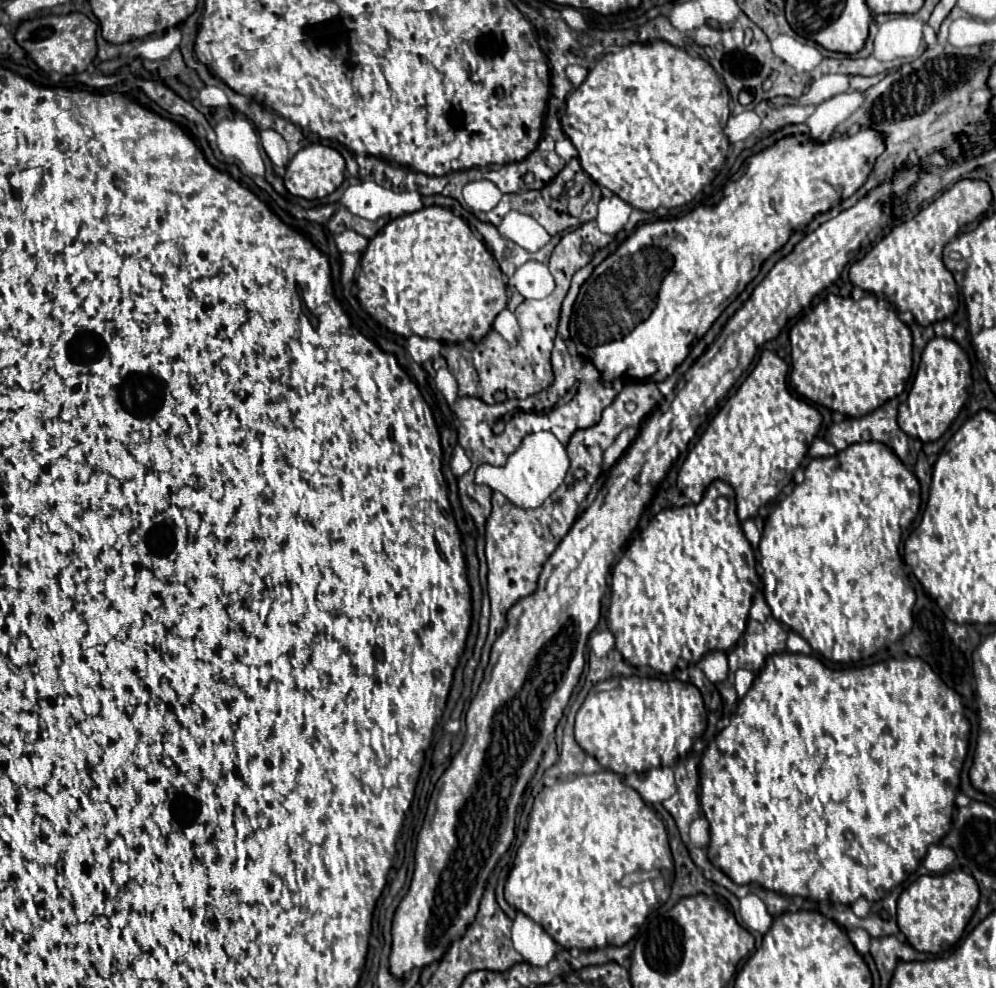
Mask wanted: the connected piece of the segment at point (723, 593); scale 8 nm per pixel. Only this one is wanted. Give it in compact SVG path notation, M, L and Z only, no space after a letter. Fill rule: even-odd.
M717 480L717 482L711 482L711 486L705 490L703 500L699 504L687 504L687 506L681 506L681 508L665 508L665 510L661 510L649 522L649 526L625 548L623 556L619 558L619 562L615 564L613 574L611 574L611 604L609 604L609 616L607 616L609 618L609 630L613 632L613 636L617 640L617 650L623 654L623 658L629 664L633 664L633 666L651 666L657 672L671 674L675 668L685 668L687 664L695 664L701 656L705 656L711 650L723 650L723 652L731 650L739 642L741 634L745 632L747 618L749 618L749 608L753 604L755 590L757 590L755 556L753 556L751 544L747 542L747 538L745 538L745 534L741 530L741 522L737 520L737 514L735 514L735 492L733 492L733 488L727 482ZM721 496L729 502L729 506L727 506L725 518L723 520L715 520L713 518L713 514L715 514L715 500L721 498Z

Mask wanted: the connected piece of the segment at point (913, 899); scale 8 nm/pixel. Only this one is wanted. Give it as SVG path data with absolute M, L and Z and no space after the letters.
M949 870L941 876L919 876L897 900L897 922L907 942L927 954L941 954L959 942L963 930L979 904L979 886L963 870Z

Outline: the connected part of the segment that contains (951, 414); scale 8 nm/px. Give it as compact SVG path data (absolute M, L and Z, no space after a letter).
M933 338L921 354L921 362L909 390L907 400L898 410L897 422L901 430L911 438L924 443L941 438L941 434L951 426L959 410L963 408L971 388L971 366L963 348L951 338Z

